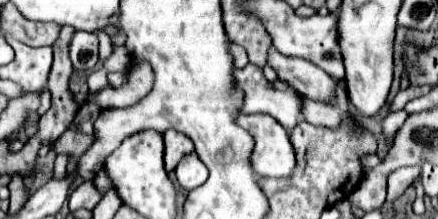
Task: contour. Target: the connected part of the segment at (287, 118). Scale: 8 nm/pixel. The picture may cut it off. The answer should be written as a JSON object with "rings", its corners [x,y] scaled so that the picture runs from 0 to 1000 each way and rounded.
{"rings":[[[573,288],[537,315],[537,388],[555,416],[550,516],[610,516],[664,598],[687,543],[687,452],[678,416],[646,370],[614,379],[596,361],[596,333],[600,324]]]}

